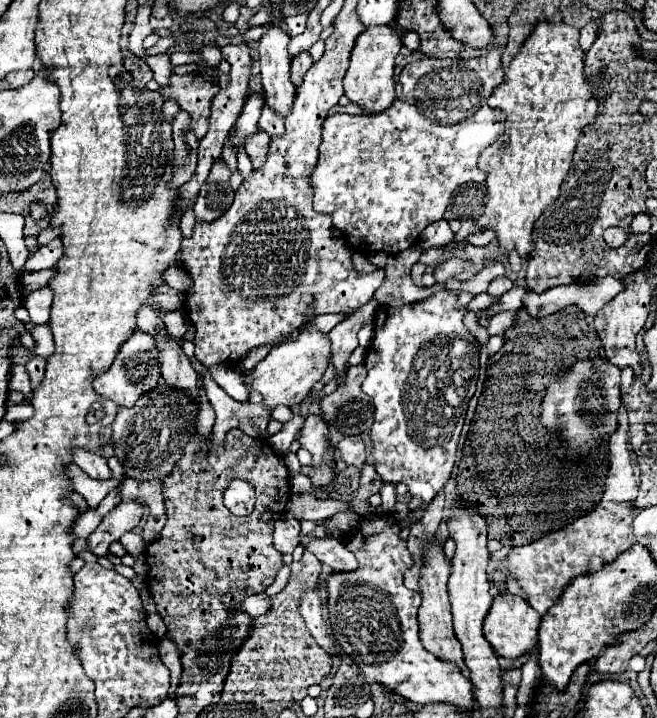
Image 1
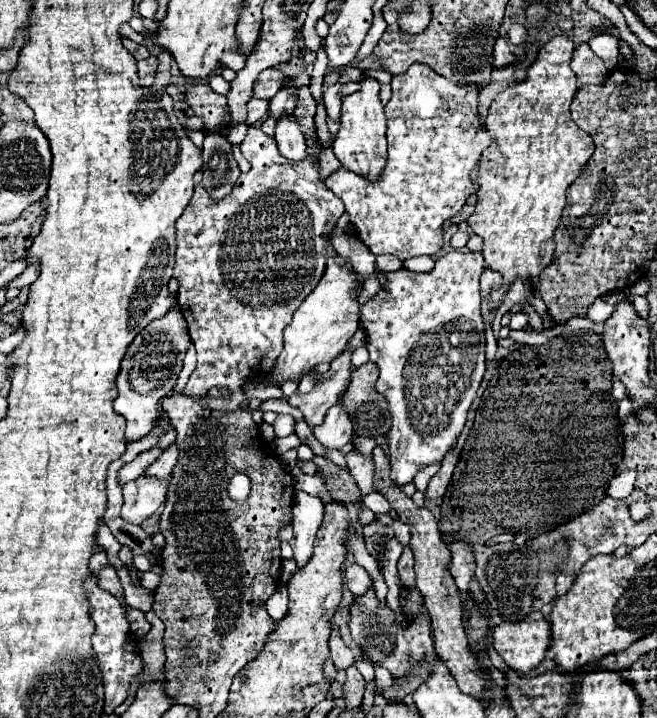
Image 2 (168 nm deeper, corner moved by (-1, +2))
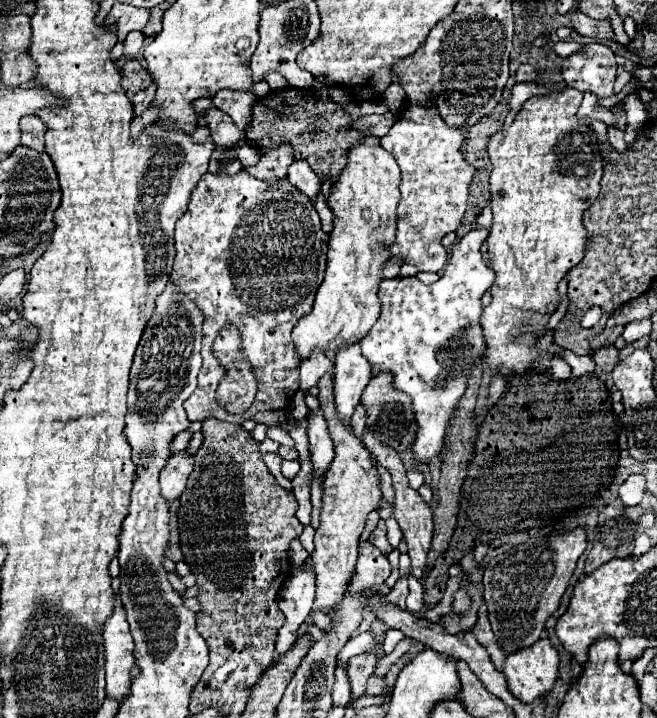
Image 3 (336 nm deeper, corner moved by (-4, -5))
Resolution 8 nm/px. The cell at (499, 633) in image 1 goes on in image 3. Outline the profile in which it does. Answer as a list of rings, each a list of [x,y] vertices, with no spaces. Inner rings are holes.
[[[540,638],[536,644],[508,654],[502,668],[508,690],[520,702],[532,702],[544,696],[558,678],[558,662],[558,652],[548,638]]]

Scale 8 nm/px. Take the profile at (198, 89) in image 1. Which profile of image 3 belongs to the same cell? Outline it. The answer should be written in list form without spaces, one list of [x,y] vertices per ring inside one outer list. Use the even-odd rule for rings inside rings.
[[[212,106],[204,112],[204,120],[210,126],[210,136],[212,136],[214,144],[232,148],[236,144],[236,140],[242,138],[242,132],[236,128],[236,124],[232,124],[232,118],[228,114],[224,114],[222,110],[218,110],[216,106]]]

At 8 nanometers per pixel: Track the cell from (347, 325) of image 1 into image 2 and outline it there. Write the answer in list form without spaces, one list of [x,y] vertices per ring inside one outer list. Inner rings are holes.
[[[347,347],[337,359],[331,361],[331,369],[319,379],[319,383],[307,393],[293,393],[287,401],[289,405],[297,407],[303,413],[305,423],[313,429],[321,425],[327,409],[337,403],[337,397],[341,391],[347,389],[349,379],[351,379],[351,349]]]

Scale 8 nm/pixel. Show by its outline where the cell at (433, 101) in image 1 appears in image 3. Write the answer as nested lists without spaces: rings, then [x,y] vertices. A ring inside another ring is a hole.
[[[408,102],[388,134],[380,138],[382,148],[396,158],[402,170],[396,240],[386,246],[386,252],[390,258],[414,264],[418,272],[440,272],[444,268],[448,254],[440,240],[462,224],[468,204],[468,188],[476,174],[476,168],[470,166],[462,154],[466,132],[466,128],[448,126],[434,104]]]

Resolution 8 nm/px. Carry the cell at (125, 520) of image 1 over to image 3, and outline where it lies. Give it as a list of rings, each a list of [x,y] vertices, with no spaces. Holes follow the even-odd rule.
[[[176,454],[160,470],[160,478],[158,478],[160,480],[160,494],[166,502],[180,498],[180,494],[184,492],[188,474],[192,472],[192,464],[194,464],[194,458],[188,458],[184,454]]]

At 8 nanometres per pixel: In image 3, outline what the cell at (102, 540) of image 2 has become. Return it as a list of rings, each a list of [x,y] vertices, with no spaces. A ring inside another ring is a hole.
[[[112,578],[114,612],[104,624],[104,656],[106,656],[106,694],[118,702],[130,692],[130,668],[134,660],[134,640],[128,630],[126,612],[120,604],[120,580]]]

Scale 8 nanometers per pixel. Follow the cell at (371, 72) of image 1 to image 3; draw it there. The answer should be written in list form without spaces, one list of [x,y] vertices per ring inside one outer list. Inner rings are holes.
[[[366,132],[362,140],[346,150],[346,166],[342,168],[338,180],[330,188],[328,204],[336,214],[334,230],[328,242],[328,268],[324,282],[320,284],[314,300],[314,308],[308,316],[302,316],[292,330],[292,340],[296,344],[296,352],[300,358],[308,358],[312,352],[324,352],[326,356],[334,356],[338,350],[348,348],[360,342],[372,324],[378,320],[380,302],[378,302],[378,284],[382,280],[382,266],[386,260],[380,260],[380,252],[376,252],[376,244],[388,244],[396,234],[396,206],[400,200],[398,192],[400,184],[400,168],[392,154],[388,154],[380,146],[380,138]]]

